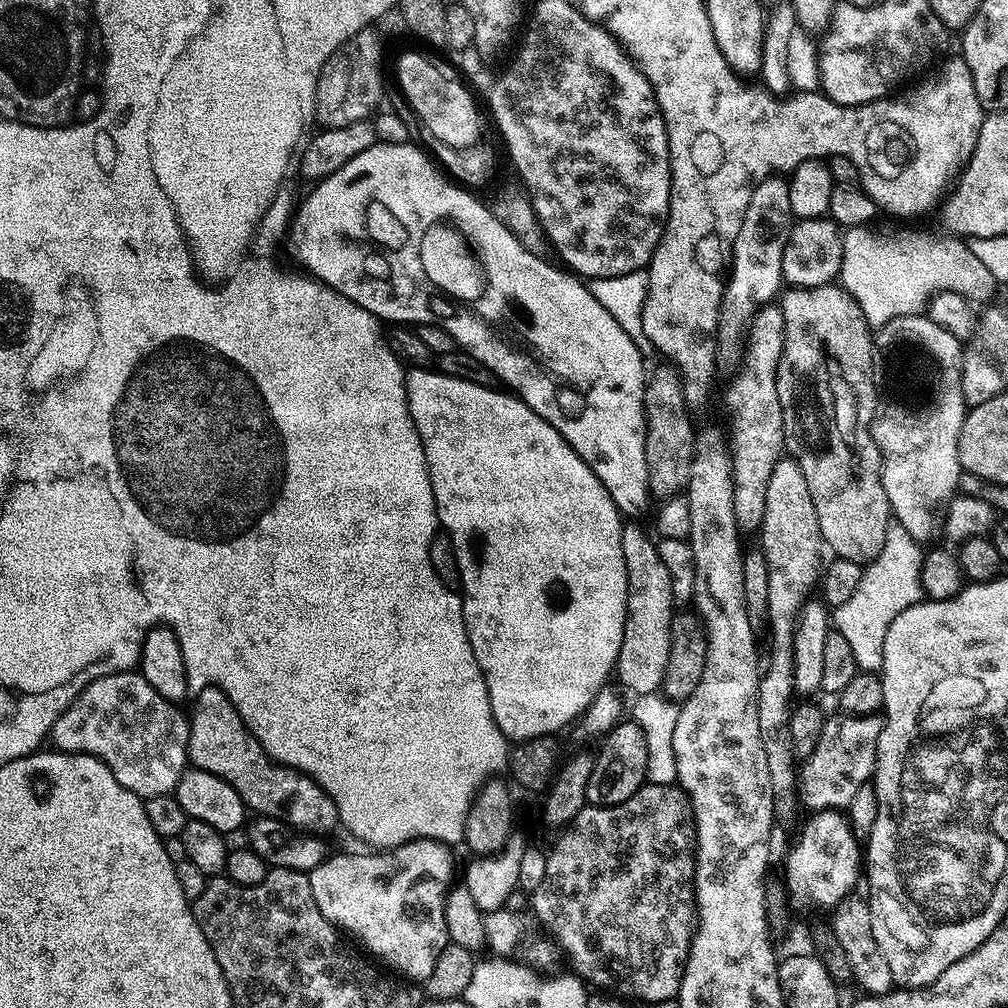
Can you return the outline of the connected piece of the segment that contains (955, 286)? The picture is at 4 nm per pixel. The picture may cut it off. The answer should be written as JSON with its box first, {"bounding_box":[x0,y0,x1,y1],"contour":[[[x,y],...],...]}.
{"bounding_box":[838,227,998,329],"contour":[[[856,227],[843,233],[842,266],[838,280],[844,291],[858,302],[864,320],[871,329],[878,329],[894,318],[921,315],[933,294],[938,292],[962,294],[974,304],[988,304],[993,301],[991,299],[998,289],[997,280],[963,239],[945,236],[942,240],[928,238],[925,242],[912,240],[906,244],[890,244],[874,236],[870,230],[867,227]]]}

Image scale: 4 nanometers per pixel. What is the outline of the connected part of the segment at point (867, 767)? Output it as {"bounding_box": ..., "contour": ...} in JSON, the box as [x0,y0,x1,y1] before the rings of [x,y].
{"bounding_box":[798,715,884,810],"contour":[[[883,715],[845,716],[825,719],[822,738],[810,755],[803,757],[798,768],[798,800],[808,810],[844,810],[858,786],[869,783],[876,771],[876,743],[884,729]]]}

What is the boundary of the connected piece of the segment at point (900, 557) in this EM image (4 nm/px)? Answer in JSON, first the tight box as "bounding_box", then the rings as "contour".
{"bounding_box":[830,523,923,673],"contour":[[[889,523],[886,546],[882,546],[882,554],[878,554],[878,558],[874,558],[864,568],[862,582],[858,582],[858,590],[854,590],[852,597],[831,613],[830,620],[835,631],[846,638],[860,670],[879,673],[883,669],[884,643],[886,630],[890,630],[890,622],[894,622],[894,618],[898,618],[902,610],[912,604],[921,603],[920,571],[923,561],[921,541],[913,538],[906,526]]]}

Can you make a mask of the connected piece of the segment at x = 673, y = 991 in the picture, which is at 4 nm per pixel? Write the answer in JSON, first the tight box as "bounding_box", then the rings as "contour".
{"bounding_box":[530,782,698,1006],"contour":[[[645,782],[641,788],[626,802],[614,806],[585,806],[572,823],[563,829],[560,841],[546,856],[546,874],[538,890],[530,894],[530,912],[544,923],[544,928],[560,943],[560,948],[573,960],[575,975],[589,985],[597,984],[597,989],[609,988],[609,993],[620,998],[645,1000],[648,1006],[654,1006],[663,1000],[671,1000],[680,991],[680,983],[684,977],[684,967],[688,961],[688,951],[692,946],[692,937],[698,927],[698,911],[694,899],[696,882],[696,853],[694,851],[694,820],[690,801],[683,788],[676,784],[650,784]]]}

